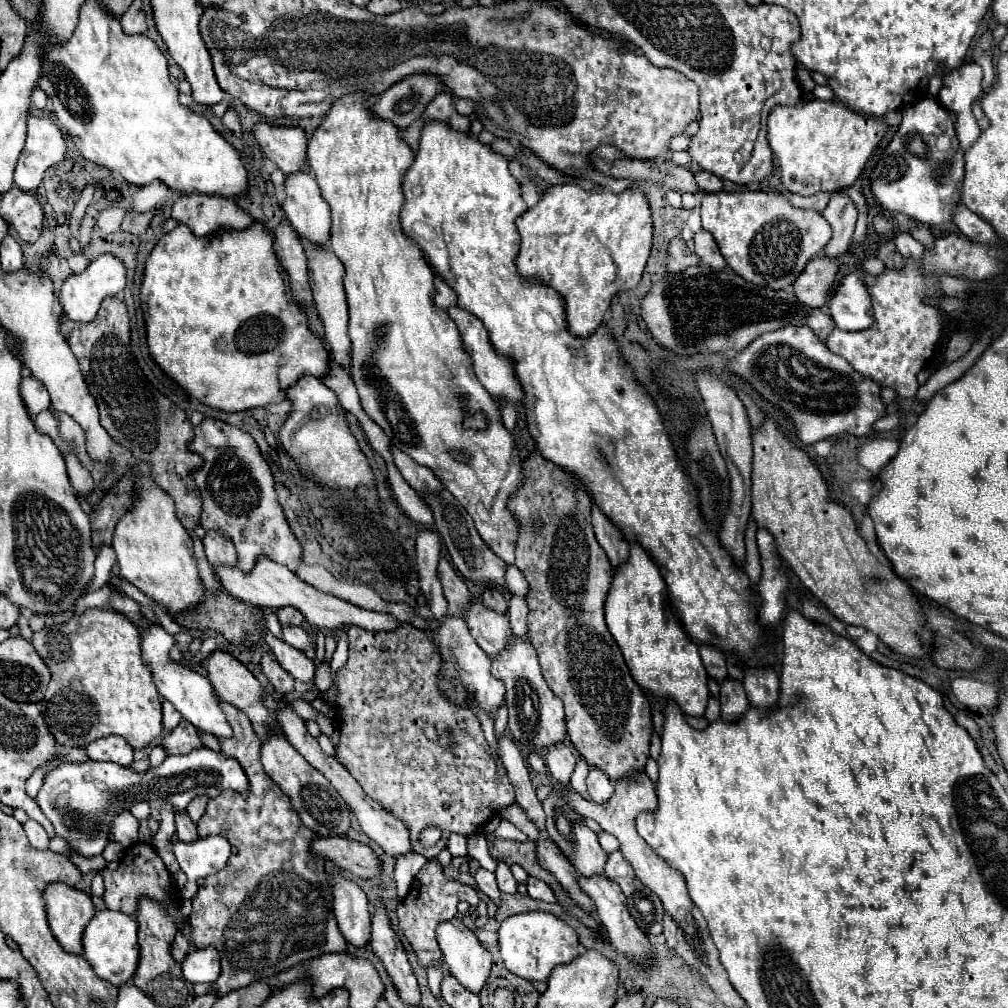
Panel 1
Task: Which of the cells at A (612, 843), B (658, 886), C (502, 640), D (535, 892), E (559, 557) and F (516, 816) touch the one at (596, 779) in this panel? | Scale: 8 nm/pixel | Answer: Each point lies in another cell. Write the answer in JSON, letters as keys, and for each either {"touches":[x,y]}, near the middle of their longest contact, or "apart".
{"A":"apart","B":{"touches":[609,797]},"C":"apart","D":"apart","E":{"touches":[603,772]},"F":"apart"}

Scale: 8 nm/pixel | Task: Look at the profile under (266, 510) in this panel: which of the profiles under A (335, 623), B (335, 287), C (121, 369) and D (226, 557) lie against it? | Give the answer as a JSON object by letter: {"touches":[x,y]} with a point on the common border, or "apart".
{"A":{"touches":[267,558]},"B":"apart","C":{"touches":[196,470]},"D":{"touches":[230,541]}}

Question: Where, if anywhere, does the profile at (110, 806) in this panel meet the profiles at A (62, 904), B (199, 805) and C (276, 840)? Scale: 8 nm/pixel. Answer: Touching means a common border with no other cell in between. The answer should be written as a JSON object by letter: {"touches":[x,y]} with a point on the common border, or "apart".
{"A":"apart","B":{"touches":[197,796]},"C":{"touches":[243,772]}}

